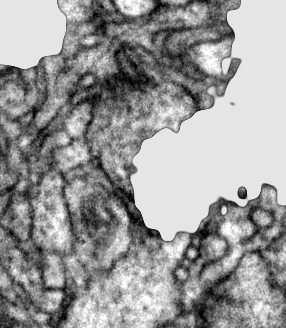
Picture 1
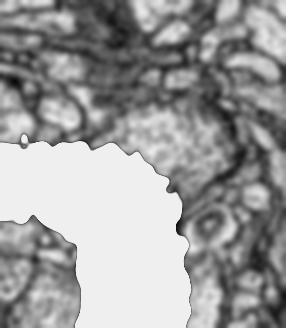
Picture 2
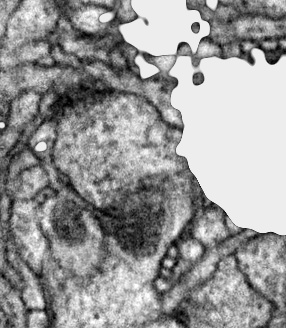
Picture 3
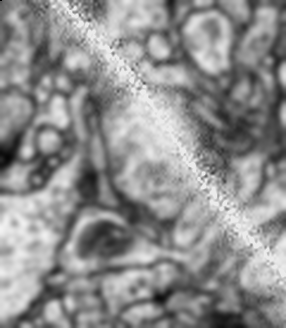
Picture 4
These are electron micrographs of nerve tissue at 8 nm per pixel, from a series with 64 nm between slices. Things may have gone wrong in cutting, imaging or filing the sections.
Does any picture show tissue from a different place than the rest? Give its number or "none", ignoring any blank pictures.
none

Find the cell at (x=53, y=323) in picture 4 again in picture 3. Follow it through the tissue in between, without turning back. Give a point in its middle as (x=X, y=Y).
(x=36, y=320)

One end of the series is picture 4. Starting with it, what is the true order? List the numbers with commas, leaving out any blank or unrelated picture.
4, 1, 3, 2

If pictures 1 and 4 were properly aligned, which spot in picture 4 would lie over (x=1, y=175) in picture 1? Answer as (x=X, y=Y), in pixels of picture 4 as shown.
(x=186, y=318)

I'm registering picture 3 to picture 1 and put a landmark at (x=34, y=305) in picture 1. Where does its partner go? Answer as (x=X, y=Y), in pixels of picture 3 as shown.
(x=16, y=327)

